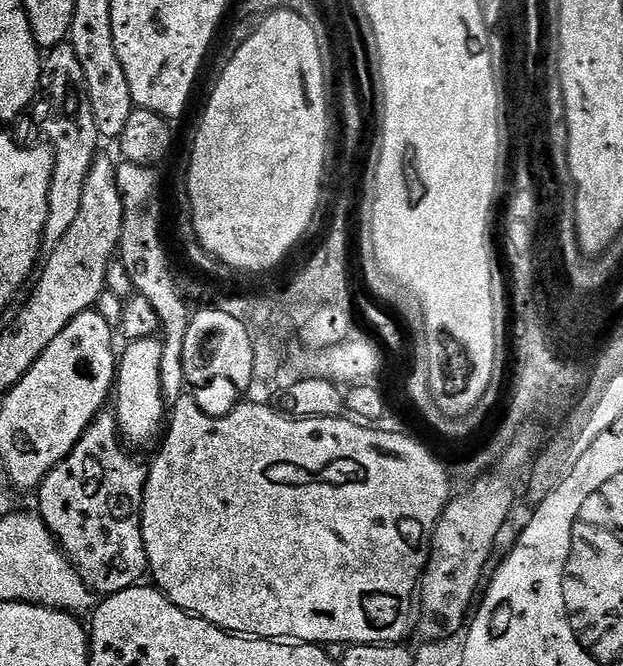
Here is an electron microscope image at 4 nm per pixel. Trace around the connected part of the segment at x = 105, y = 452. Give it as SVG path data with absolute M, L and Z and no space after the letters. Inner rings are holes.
M112 410L100 412L92 425L82 434L80 441L70 454L40 483L40 508L38 515L49 528L68 561L84 578L84 585L101 597L113 596L141 583L140 575L148 572L148 555L142 538L140 515L144 509L144 487L148 481L148 468L136 456L128 452L116 424L116 413Z

